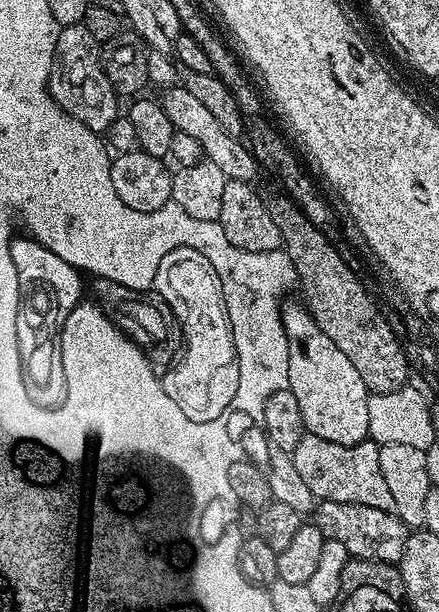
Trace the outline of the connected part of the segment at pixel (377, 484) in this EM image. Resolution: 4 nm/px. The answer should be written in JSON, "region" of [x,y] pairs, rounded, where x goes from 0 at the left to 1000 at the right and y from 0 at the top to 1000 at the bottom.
{"region":[[[697,706],[663,742],[672,765],[715,814],[763,822],[818,822],[827,828],[863,828],[863,835],[895,837],[900,814],[863,770],[863,737],[868,729],[847,717],[834,717],[806,727],[754,724],[727,717],[715,708]]]}

